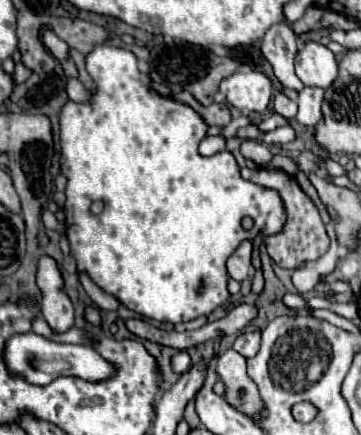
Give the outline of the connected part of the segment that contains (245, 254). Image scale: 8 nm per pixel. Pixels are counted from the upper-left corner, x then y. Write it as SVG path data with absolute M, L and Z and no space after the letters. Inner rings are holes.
M245 240L239 244L237 252L233 252L233 256L229 256L227 272L233 280L243 282L247 278L249 270L251 270L251 242Z

